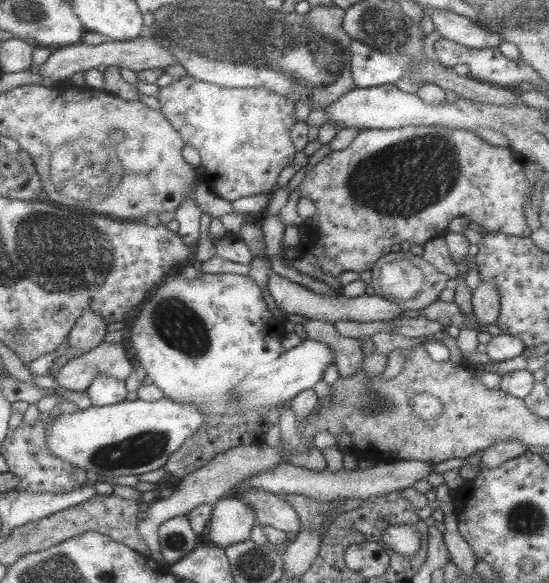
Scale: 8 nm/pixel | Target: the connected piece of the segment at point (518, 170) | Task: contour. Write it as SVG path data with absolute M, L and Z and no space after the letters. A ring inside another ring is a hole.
M405 126L397 129L362 129L350 145L342 150L333 150L325 156L317 165L305 176L298 187L301 195L313 201L317 208L317 230L313 236L317 247L310 257L316 257L317 263L322 266L321 271L325 271L331 277L341 277L349 271L361 274L371 271L375 262L383 256L397 249L402 242L409 242L414 245L425 245L431 239L437 238L447 230L453 219L467 216L471 222L479 224L487 232L505 233L516 237L531 236L533 233L527 225L525 218L525 200L530 197L532 185L529 184L525 172L523 172L524 159L511 147L494 146L485 139L475 134L473 130L450 130L445 126ZM318 250L323 250L319 255Z

